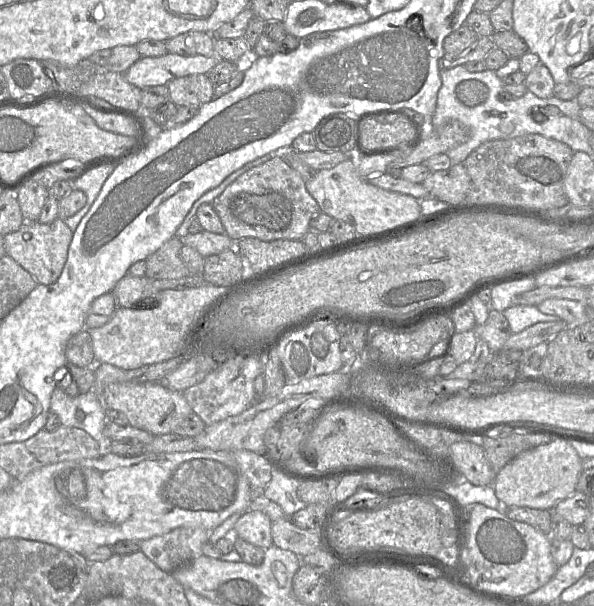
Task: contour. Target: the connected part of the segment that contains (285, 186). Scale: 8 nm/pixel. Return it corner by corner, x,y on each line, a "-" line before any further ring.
277,154
267,162
243,173
212,202
212,206
226,235
234,242
242,238
257,238
262,241
302,240
310,228
310,220
320,212
318,203
306,189
305,181
289,165
284,154

